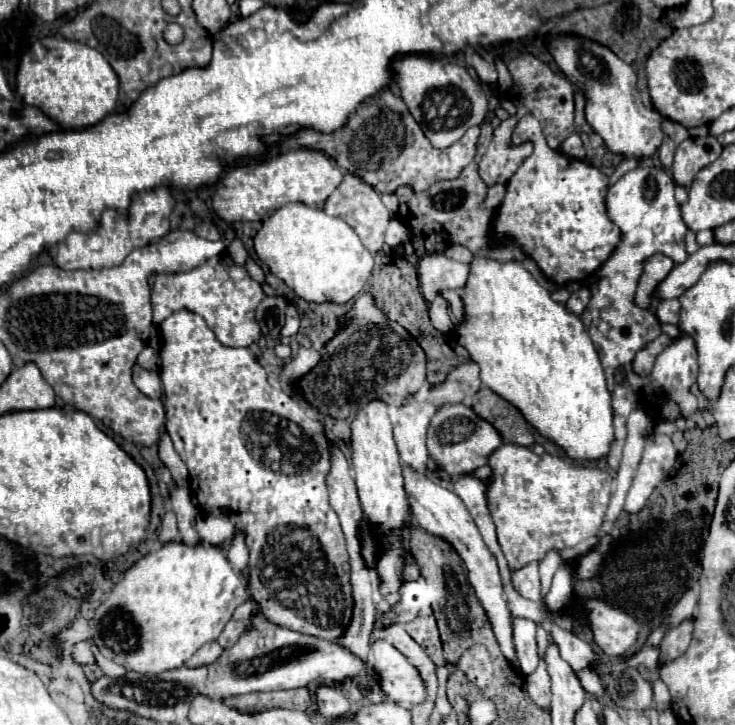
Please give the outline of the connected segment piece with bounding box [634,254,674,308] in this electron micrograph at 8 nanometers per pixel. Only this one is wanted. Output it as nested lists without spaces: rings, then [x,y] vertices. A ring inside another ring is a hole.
[[[654,254],[644,262],[642,276],[638,280],[638,288],[634,294],[634,304],[640,308],[648,308],[652,302],[652,292],[656,286],[666,278],[666,274],[672,270],[674,262],[664,254]]]

